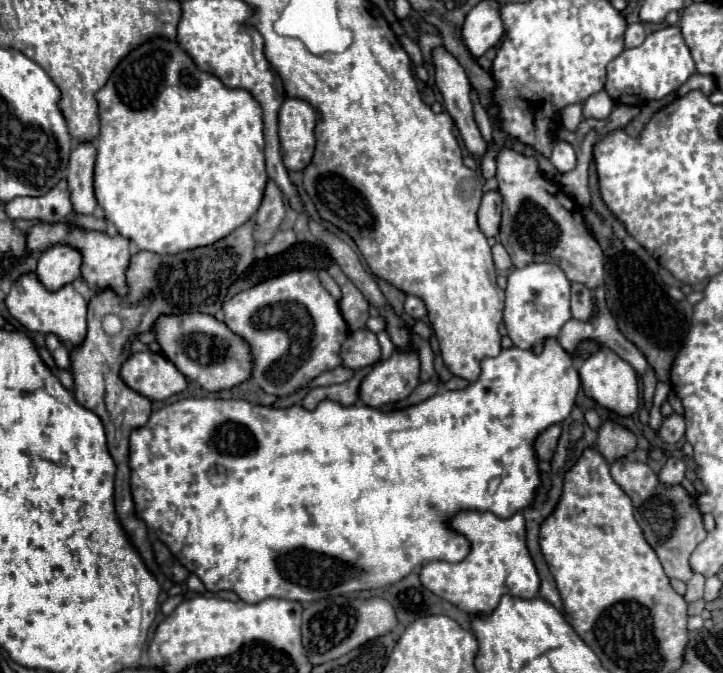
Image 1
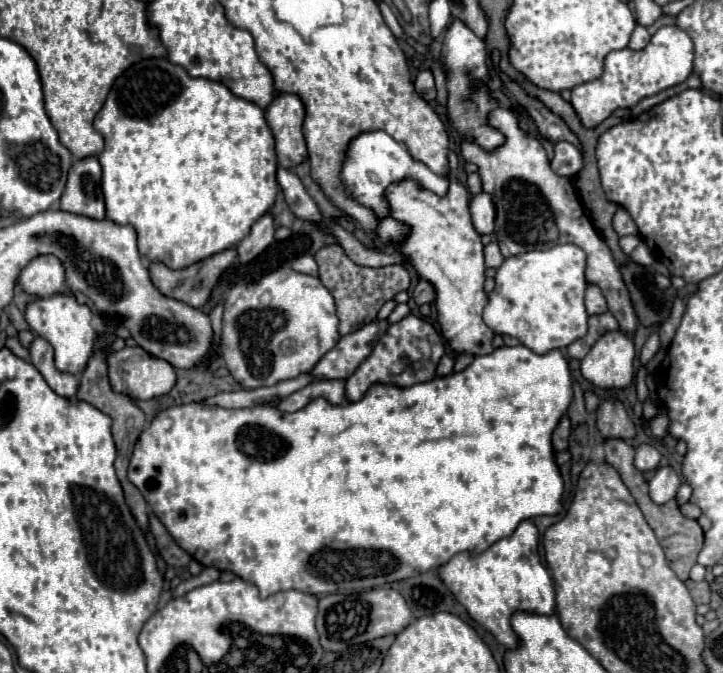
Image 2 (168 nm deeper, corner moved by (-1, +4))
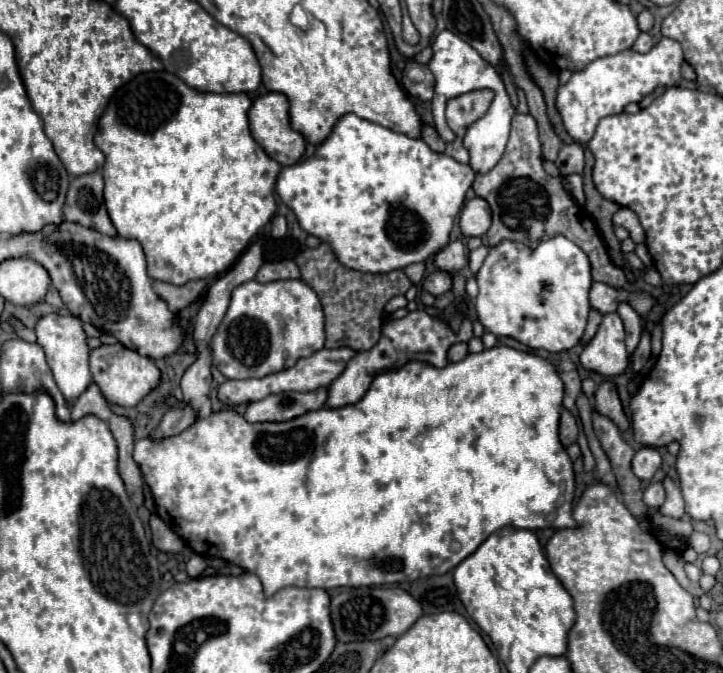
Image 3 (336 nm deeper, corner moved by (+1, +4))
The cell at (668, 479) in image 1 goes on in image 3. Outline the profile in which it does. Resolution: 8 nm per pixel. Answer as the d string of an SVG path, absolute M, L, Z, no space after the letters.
M655 482L655 484L649 484L645 494L643 494L643 502L649 506L649 508L661 508L661 504L665 502L665 488L661 482Z

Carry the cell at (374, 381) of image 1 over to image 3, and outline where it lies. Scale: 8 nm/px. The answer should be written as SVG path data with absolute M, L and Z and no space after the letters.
M423 310L409 312L401 320L393 318L387 324L383 324L383 328L381 328L381 340L371 350L355 354L349 360L347 368L343 370L343 374L337 380L331 382L331 386L327 388L329 396L327 396L325 408L341 408L341 406L347 406L347 404L355 404L369 390L369 384L373 382L373 378L377 374L381 374L383 370L401 368L409 360L415 360L417 354L419 354L421 362L431 362L433 366L443 368L443 366L449 364L449 360L447 360L449 348L453 344L457 344L457 342L469 342L471 336L473 336L473 330L471 330L471 320L469 318L465 318L461 322L459 332L453 332L447 322L443 322L439 318L433 318L427 312L423 312Z

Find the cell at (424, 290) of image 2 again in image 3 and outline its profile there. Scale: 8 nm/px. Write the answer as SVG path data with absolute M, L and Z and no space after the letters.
M437 270L437 272L429 274L429 276L425 278L425 282L423 282L423 288L425 288L427 292L435 294L435 296L451 290L451 286L453 286L453 278L451 278L449 272L443 272L443 270Z

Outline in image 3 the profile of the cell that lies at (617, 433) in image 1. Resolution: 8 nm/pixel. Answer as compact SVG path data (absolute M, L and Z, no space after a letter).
M605 380L599 384L597 392L595 392L595 408L599 414L611 418L619 430L627 430L629 428L629 420L623 412L621 400L617 396L617 388L611 380Z

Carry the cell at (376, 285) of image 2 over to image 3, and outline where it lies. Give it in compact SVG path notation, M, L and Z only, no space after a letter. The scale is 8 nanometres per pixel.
M321 244L315 250L303 250L295 256L295 264L301 270L301 280L309 284L321 300L325 314L325 348L347 346L355 352L373 348L381 336L381 312L387 300L405 294L411 288L403 270L393 270L389 274L361 274L341 266L327 244Z

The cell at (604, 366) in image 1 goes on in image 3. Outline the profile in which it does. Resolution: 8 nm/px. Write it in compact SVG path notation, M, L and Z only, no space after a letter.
M617 312L605 314L593 340L581 352L581 364L603 376L617 376L629 366L625 330Z

